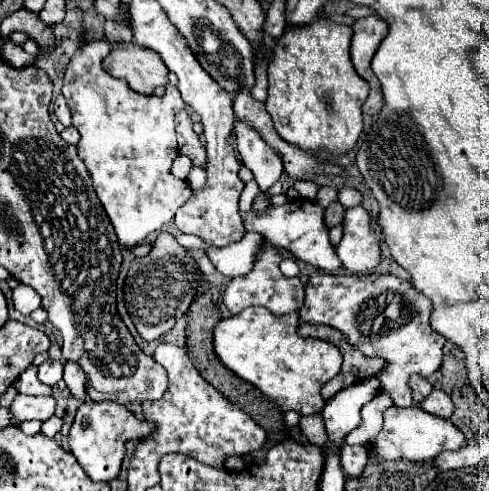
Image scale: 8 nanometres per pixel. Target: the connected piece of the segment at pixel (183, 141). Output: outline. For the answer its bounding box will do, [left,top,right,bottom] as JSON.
[175,111,207,169]

